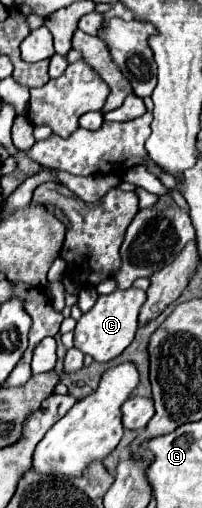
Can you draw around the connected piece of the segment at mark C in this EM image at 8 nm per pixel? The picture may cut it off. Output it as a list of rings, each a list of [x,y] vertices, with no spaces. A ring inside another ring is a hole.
[[[138,288],[114,290],[108,296],[100,296],[90,312],[82,314],[74,328],[74,346],[84,354],[92,356],[96,362],[110,362],[120,356],[124,348],[132,342],[138,328],[138,312],[146,300],[146,292]]]

